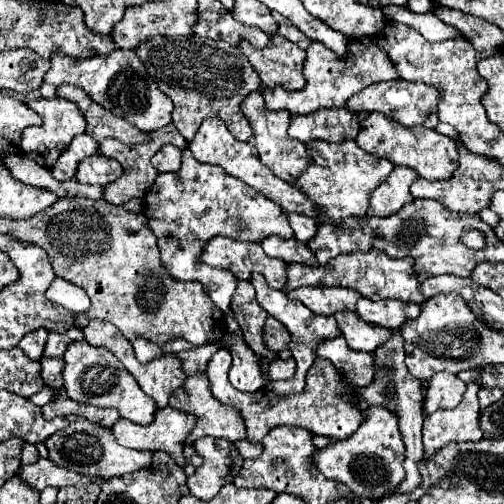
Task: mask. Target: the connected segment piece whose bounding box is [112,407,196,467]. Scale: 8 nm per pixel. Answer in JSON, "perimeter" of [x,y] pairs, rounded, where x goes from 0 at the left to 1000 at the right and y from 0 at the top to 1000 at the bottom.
{"perimeter":[[[325,808],[325,812],[313,812],[306,819],[306,835],[298,843],[270,843],[262,835],[250,835],[250,831],[234,831],[226,843],[222,843],[222,863],[230,867],[230,879],[242,883],[242,887],[254,887],[254,891],[270,891],[270,895],[306,895],[306,891],[325,891],[333,899],[341,899],[349,907],[349,919],[357,927],[369,923],[369,911],[361,903],[361,879],[369,871],[369,863],[385,851],[385,823],[373,823],[365,815],[353,815],[345,808]]]}

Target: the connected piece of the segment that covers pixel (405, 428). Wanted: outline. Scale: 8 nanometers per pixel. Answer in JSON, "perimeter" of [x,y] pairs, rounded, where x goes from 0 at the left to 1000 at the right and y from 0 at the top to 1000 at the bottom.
{"perimeter":[[[782,657],[778,669],[766,681],[758,681],[754,692],[738,696],[738,704],[746,712],[746,752],[730,768],[698,768],[694,780],[706,784],[714,796],[722,796],[730,804],[766,808],[770,815],[778,815],[790,827],[790,847],[794,847],[794,859],[798,859],[798,871],[802,871],[802,883],[806,883],[806,911],[802,911],[806,946],[786,974],[810,978],[810,974],[821,974],[833,962],[833,938],[825,931],[825,915],[833,915],[837,903],[841,903],[837,863],[833,863],[837,835],[841,835],[841,815],[837,815],[837,792],[841,792],[837,768],[841,768],[841,760],[833,760],[829,752],[817,752],[817,744],[806,732],[802,673],[790,657]]]}

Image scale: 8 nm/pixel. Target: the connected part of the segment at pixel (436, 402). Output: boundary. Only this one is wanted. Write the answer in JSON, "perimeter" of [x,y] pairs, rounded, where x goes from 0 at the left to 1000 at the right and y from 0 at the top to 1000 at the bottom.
{"perimeter":[[[865,740],[845,760],[845,792],[841,792],[841,815],[845,823],[869,815],[869,812],[901,812],[913,804],[917,784],[925,776],[925,760],[913,756],[897,740]]]}

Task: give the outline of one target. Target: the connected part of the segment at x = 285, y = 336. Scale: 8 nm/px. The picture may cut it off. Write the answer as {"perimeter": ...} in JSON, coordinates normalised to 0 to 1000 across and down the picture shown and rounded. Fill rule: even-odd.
{"perimeter":[[[532,629],[532,633],[528,633],[520,677],[524,677],[524,685],[528,685],[536,696],[552,700],[552,696],[560,696],[560,692],[571,692],[575,673],[579,673],[579,665],[571,661],[571,653],[567,653],[552,633],[544,633],[544,629]]]}

